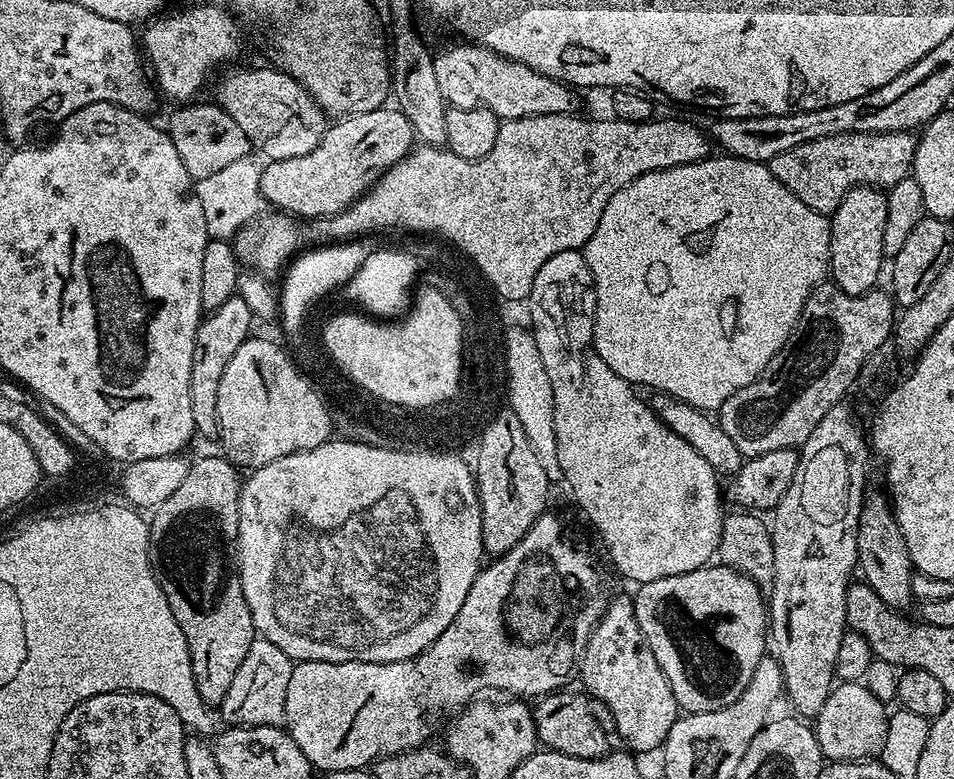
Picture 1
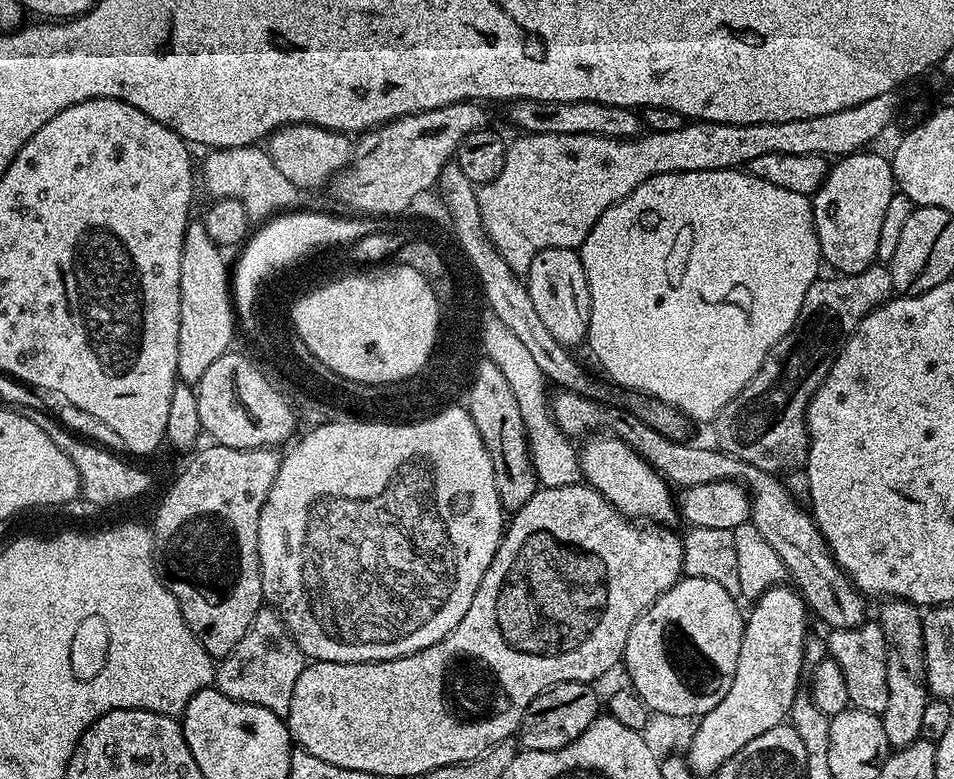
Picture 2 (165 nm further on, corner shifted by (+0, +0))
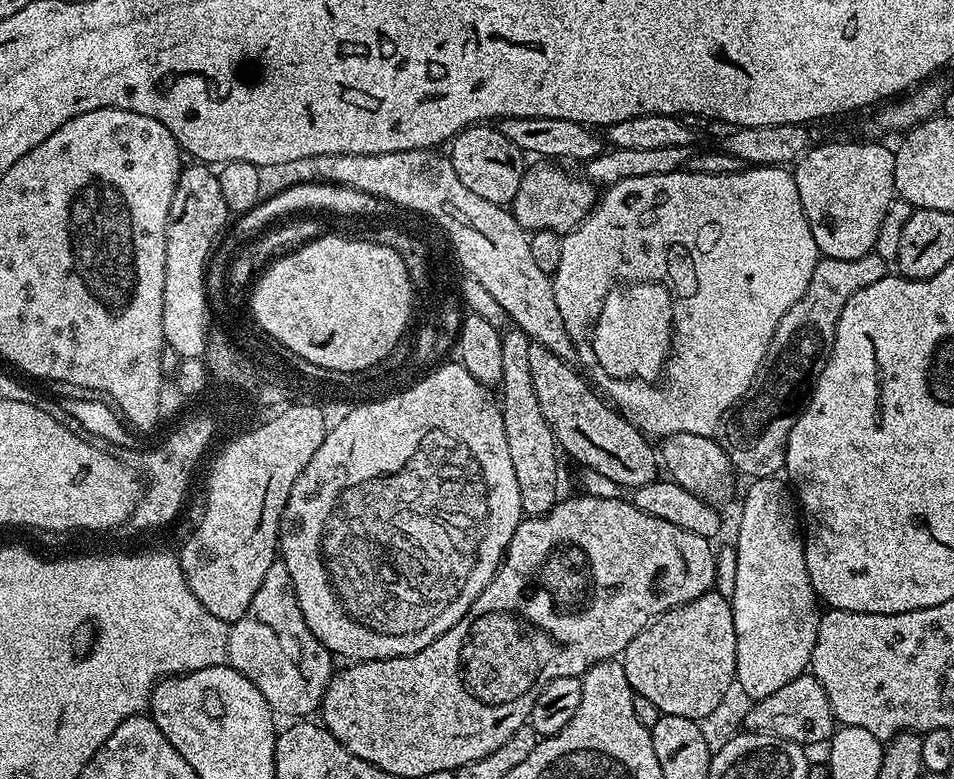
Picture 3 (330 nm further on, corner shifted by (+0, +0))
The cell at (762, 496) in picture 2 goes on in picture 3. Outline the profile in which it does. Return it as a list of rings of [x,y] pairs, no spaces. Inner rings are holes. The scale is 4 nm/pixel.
[[[530,343],[534,394],[538,394],[538,406],[542,406],[542,414],[546,414],[559,451],[585,464],[587,471],[602,474],[612,485],[620,487],[621,484],[627,490],[641,488],[657,479],[658,452],[653,441],[629,417],[627,420],[619,416],[572,367],[546,346]]]

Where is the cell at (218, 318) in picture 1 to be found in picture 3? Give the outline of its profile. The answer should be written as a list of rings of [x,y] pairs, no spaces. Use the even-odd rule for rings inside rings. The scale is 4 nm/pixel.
[[[192,162],[188,165],[181,167],[180,177],[178,182],[174,186],[174,194],[170,198],[170,214],[168,215],[168,221],[166,222],[166,286],[162,290],[162,330],[164,331],[164,343],[180,355],[181,360],[186,358],[194,358],[195,360],[201,359],[205,355],[207,350],[208,329],[210,319],[210,307],[209,300],[207,298],[206,286],[201,285],[201,271],[203,271],[205,256],[209,254],[213,249],[217,247],[219,236],[223,234],[224,227],[228,224],[230,219],[230,213],[226,206],[226,198],[222,198],[222,186],[220,185],[220,177],[209,165],[199,162]]]

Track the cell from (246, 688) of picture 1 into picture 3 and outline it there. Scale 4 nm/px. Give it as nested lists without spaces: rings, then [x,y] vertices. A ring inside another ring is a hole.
[[[276,559],[266,570],[266,578],[262,578],[262,586],[258,586],[258,594],[250,598],[250,606],[241,620],[236,621],[228,630],[228,658],[227,663],[238,674],[242,674],[262,690],[262,698],[266,698],[277,717],[308,718],[319,709],[328,684],[334,675],[334,657],[306,626],[302,618],[302,610],[298,606],[298,598],[294,594],[294,586],[290,578],[290,570],[286,570],[283,560]]]

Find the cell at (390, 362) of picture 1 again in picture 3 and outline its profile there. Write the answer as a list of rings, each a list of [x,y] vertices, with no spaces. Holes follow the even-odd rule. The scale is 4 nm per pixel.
[[[323,234],[297,249],[291,259],[276,264],[256,292],[256,315],[280,339],[312,360],[334,362],[336,368],[361,368],[391,348],[398,329],[413,319],[414,285],[402,258],[390,246],[372,240],[347,240]]]

